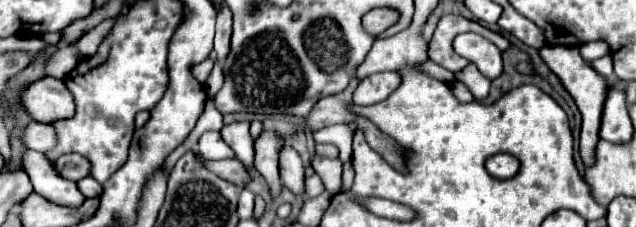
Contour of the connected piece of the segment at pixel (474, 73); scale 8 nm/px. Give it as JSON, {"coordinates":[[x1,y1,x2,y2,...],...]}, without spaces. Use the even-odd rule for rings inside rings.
{"coordinates":[[470,63,462,73,456,73,456,79,466,83,468,89,472,91,472,95,482,101,488,97,488,91,490,91,490,85,488,85,488,77,482,77,482,73]]}

